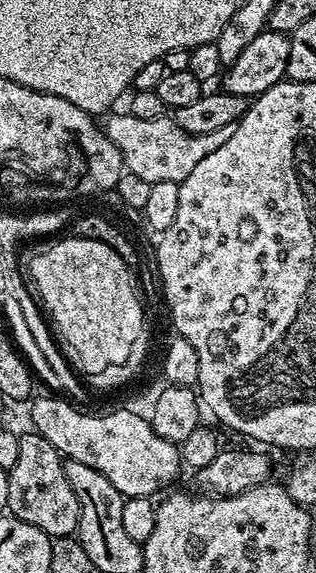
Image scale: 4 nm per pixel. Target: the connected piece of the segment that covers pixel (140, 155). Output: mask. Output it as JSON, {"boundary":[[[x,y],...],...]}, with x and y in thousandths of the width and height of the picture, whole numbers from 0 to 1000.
{"boundary":[[[358,197],[342,215],[326,215],[323,225],[342,236],[342,243],[373,258],[373,265],[392,281],[392,295],[411,305],[446,311],[456,321],[487,318],[563,318],[589,314],[601,300],[614,300],[627,279],[652,279],[677,258],[703,258],[728,237],[741,237],[741,218],[715,223],[690,223],[690,230],[665,230],[665,237],[614,237],[576,230],[563,216],[551,216],[541,202],[449,209],[411,199]]]}

